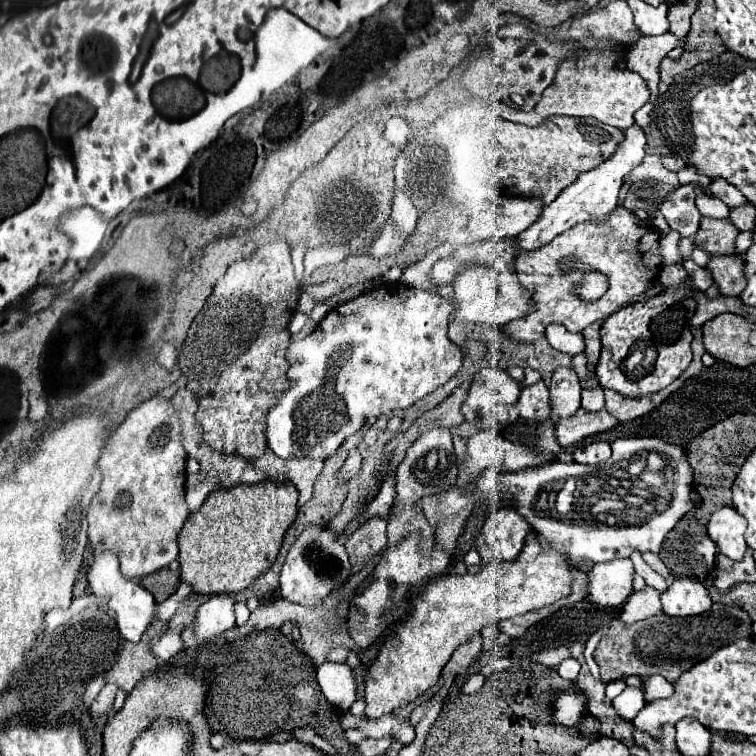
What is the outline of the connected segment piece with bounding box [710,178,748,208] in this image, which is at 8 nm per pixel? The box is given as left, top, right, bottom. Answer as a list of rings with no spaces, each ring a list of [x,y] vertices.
[[[722,178],[712,180],[712,184],[710,184],[710,192],[712,192],[712,196],[720,198],[720,200],[722,200],[726,206],[730,206],[730,208],[748,202],[748,200],[744,200],[744,196],[740,196],[740,192],[738,192],[732,184],[724,182]]]

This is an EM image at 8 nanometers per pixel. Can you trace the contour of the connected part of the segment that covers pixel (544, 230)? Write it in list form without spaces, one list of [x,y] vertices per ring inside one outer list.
[[[630,126],[628,130],[624,130],[626,140],[618,146],[618,150],[614,152],[612,158],[608,158],[604,164],[600,164],[598,168],[584,172],[578,176],[578,180],[574,184],[570,184],[552,204],[548,204],[544,208],[542,218],[538,220],[538,224],[532,224],[528,228],[528,232],[522,232],[516,238],[516,252],[530,252],[536,250],[548,242],[552,242],[552,238],[556,238],[556,234],[566,232],[568,228],[580,224],[580,222],[606,222],[608,216],[616,210],[616,202],[618,202],[618,190],[622,186],[622,178],[642,162],[642,158],[646,156],[646,136],[642,132],[642,128],[638,126]]]

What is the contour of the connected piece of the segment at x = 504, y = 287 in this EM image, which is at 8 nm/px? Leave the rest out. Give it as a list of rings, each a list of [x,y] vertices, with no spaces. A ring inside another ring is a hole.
[[[466,266],[458,272],[454,280],[454,300],[456,300],[456,322],[462,324],[488,324],[494,328],[504,328],[510,320],[522,318],[532,312],[530,300],[524,296],[516,274],[510,270],[496,272],[490,266]]]

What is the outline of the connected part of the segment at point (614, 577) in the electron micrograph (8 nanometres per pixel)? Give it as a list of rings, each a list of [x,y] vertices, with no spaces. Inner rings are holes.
[[[628,558],[594,564],[588,570],[588,594],[584,600],[602,608],[622,606],[632,594],[632,576],[634,566]]]

